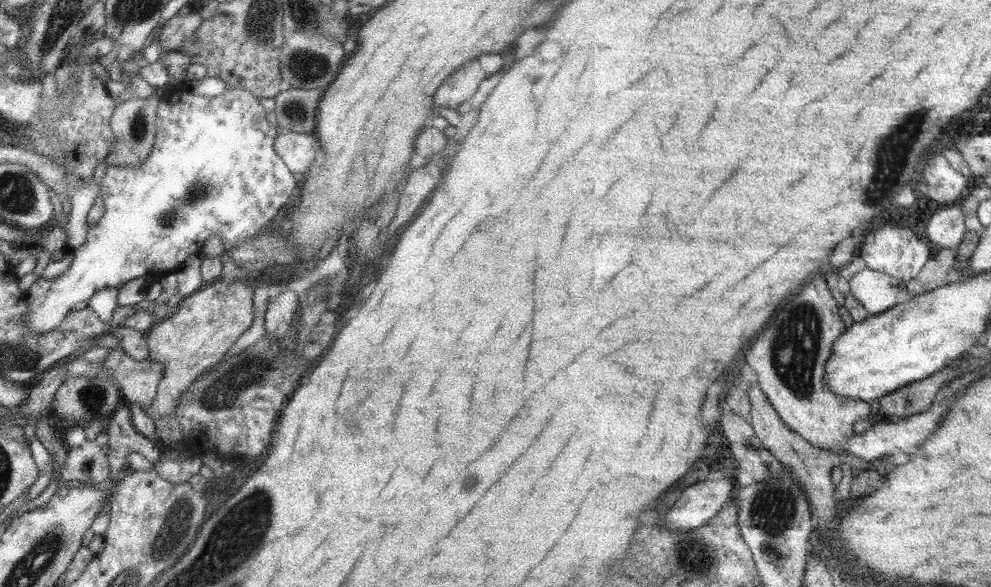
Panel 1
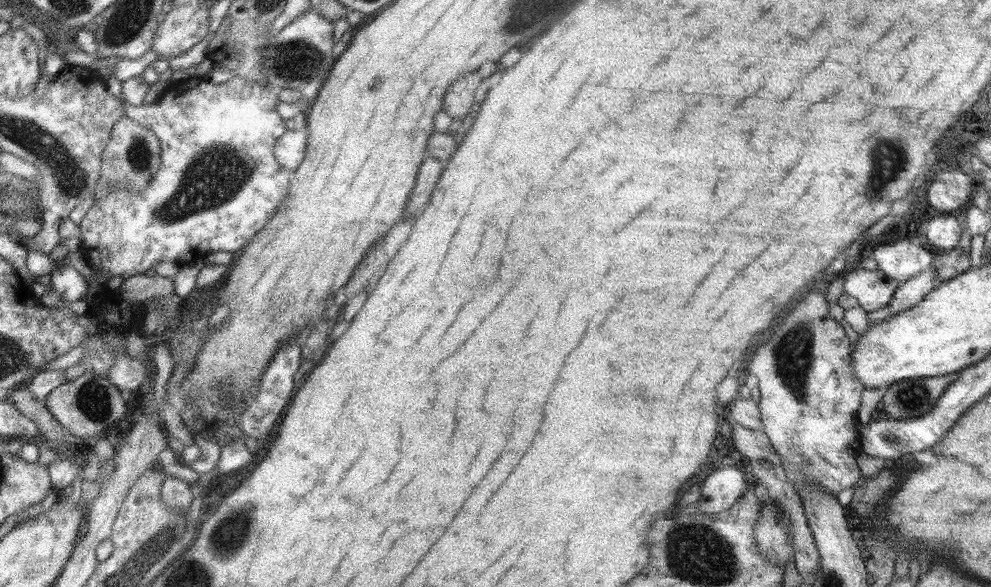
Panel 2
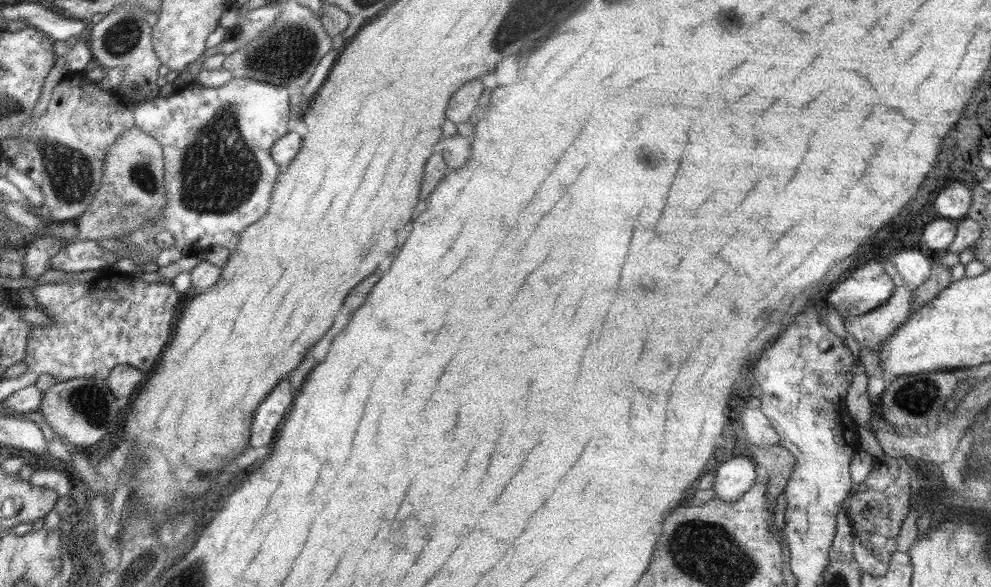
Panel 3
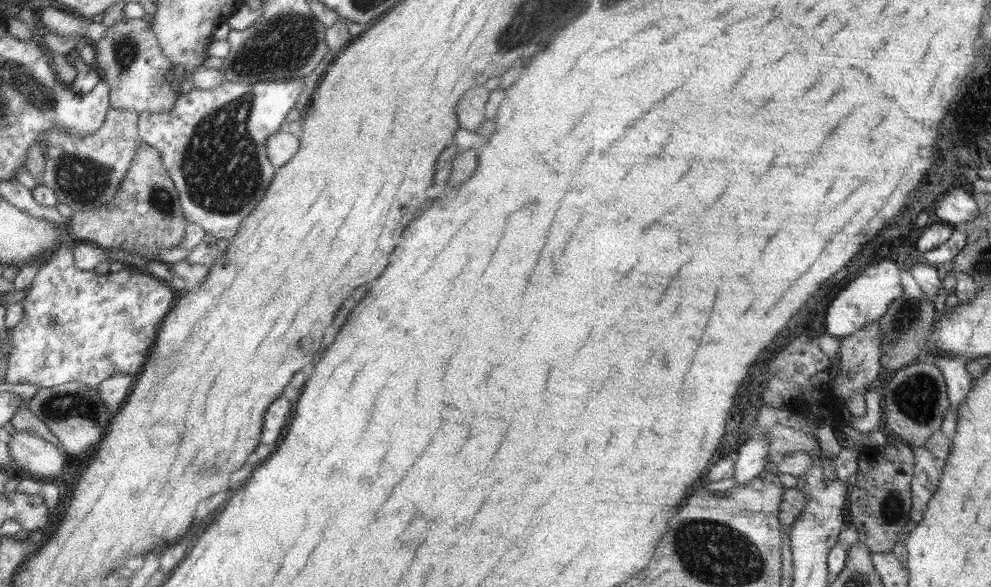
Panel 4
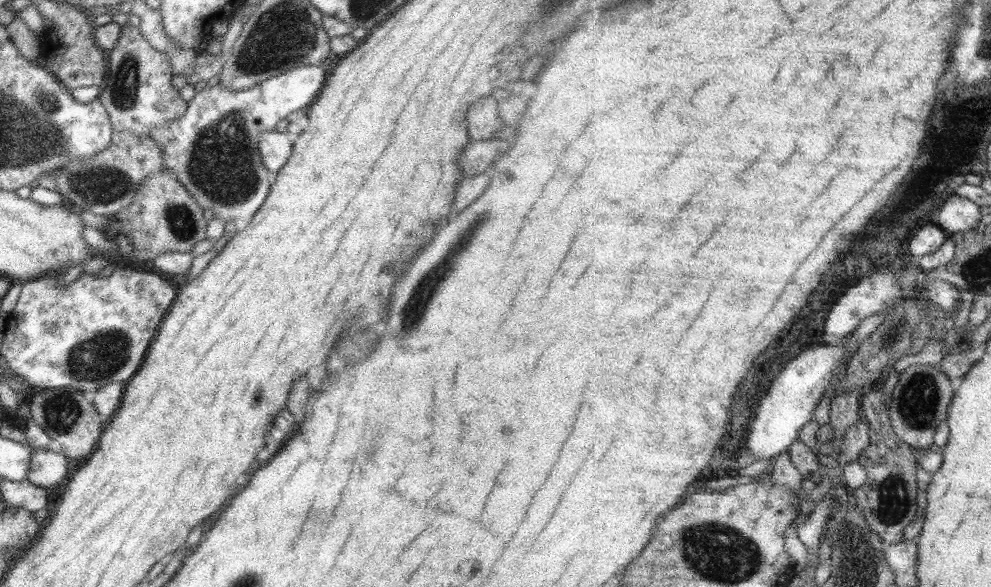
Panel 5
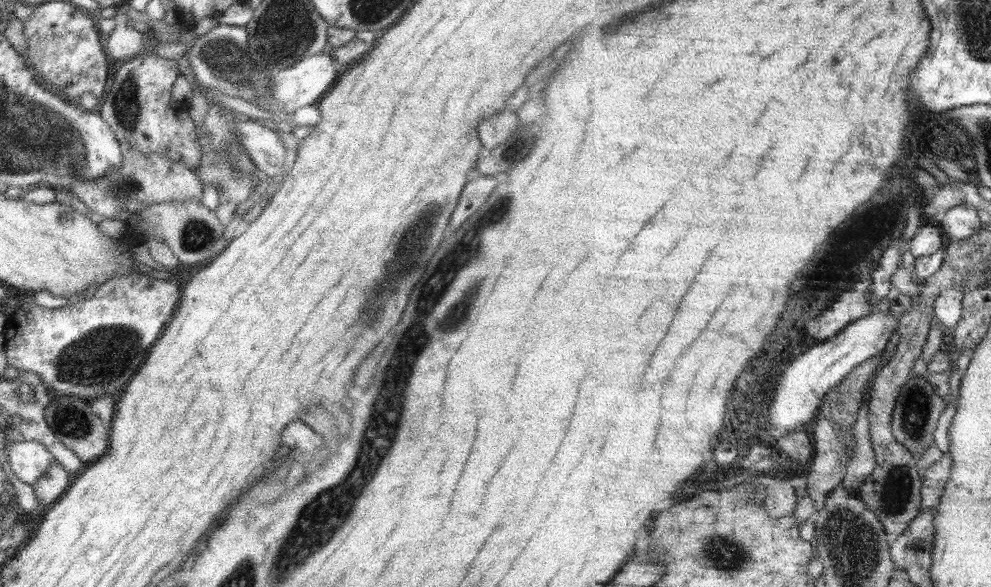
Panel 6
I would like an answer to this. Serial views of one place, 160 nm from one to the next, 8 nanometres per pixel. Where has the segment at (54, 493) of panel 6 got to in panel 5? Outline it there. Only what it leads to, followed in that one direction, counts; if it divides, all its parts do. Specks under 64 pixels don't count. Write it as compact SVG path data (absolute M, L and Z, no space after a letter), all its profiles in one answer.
M32 448L26 481L39 488L51 488L51 486L65 480L67 461L63 453Z

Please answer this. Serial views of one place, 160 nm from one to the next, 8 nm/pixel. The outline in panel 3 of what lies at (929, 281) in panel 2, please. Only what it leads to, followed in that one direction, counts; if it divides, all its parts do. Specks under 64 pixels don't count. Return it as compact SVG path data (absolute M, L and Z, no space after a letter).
M905 283L895 290L883 306L862 315L845 316L843 322L846 331L856 339L860 348L879 352L887 340L910 319L916 288Z

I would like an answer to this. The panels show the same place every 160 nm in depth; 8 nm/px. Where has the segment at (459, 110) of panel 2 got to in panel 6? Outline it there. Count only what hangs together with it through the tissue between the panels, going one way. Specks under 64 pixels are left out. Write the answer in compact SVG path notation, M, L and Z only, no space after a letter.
M506 108L500 110L487 118L484 118L477 127L477 136L479 143L484 150L495 149L495 146L501 145L510 139L514 130L518 127L518 118L515 112Z

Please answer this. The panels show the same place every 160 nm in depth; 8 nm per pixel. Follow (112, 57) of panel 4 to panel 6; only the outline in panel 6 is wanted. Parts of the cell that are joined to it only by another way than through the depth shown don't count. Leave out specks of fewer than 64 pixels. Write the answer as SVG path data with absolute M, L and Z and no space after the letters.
M142 54L125 60L117 68L109 92L99 100L97 113L120 144L129 144L141 155L165 157L193 171L201 163L196 129L185 108L170 97L172 84L179 74L176 60L155 54Z

